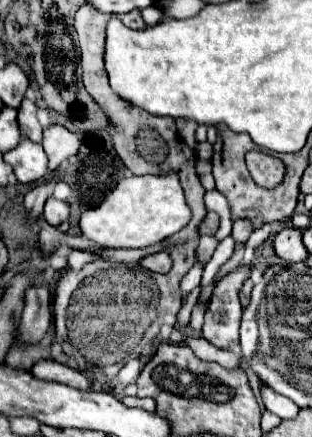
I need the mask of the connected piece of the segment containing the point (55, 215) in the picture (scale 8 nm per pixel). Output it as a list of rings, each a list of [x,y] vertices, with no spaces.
[[[49,197],[47,203],[45,203],[45,211],[43,211],[43,217],[49,225],[59,225],[61,221],[65,221],[69,217],[69,205],[65,201],[59,201],[55,197]]]

